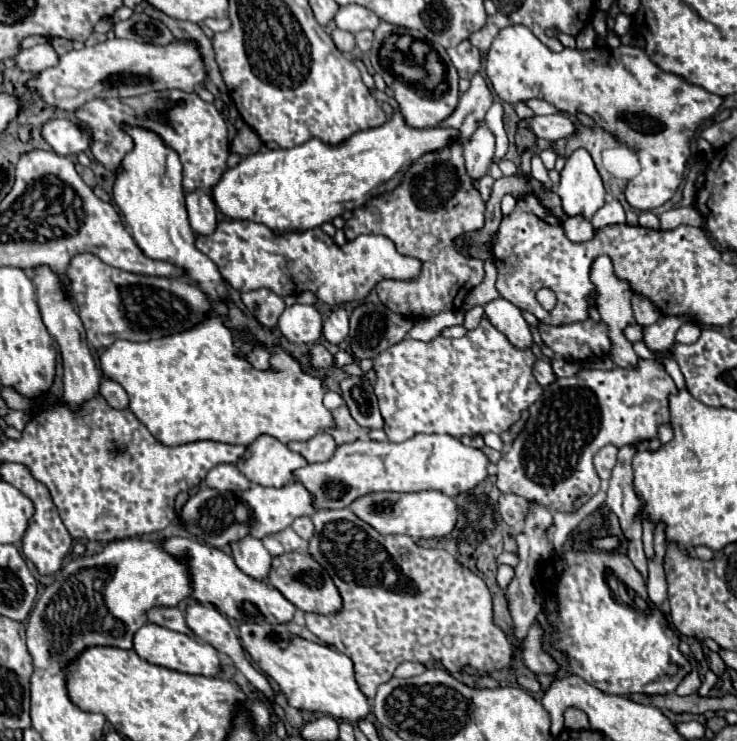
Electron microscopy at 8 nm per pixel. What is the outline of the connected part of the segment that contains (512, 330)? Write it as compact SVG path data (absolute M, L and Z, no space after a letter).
M499 297L488 303L484 307L484 311L486 311L486 317L490 319L490 323L494 327L498 327L512 345L516 345L520 349L532 347L532 333L528 329L528 323L524 321L520 309L514 307L514 303Z

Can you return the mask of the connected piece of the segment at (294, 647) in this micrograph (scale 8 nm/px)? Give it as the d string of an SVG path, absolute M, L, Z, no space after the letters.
M294 621L282 625L242 623L238 627L238 637L262 673L280 685L292 707L320 711L350 723L368 715L368 699L354 681L352 661L334 647L316 643L316 637L304 625Z

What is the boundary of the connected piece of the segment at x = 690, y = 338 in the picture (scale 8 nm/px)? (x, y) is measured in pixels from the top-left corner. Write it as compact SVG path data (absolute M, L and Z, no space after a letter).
M686 323L686 325L682 325L680 329L678 329L678 333L676 333L676 341L680 341L680 343L696 343L698 341L698 337L700 337L700 327L698 325L694 325L694 323Z

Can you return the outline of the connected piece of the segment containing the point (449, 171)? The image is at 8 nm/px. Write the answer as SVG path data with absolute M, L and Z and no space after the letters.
M476 73L472 77L472 85L470 89L460 97L458 107L454 109L454 113L450 117L446 117L442 121L440 127L454 127L460 131L460 137L446 149L436 151L436 153L426 153L422 155L418 161L412 163L412 167L406 171L402 183L392 191L392 193L384 193L378 197L372 197L364 207L356 209L352 213L352 219L346 221L344 225L344 233L346 239L354 239L358 235L364 233L378 233L384 235L388 239L392 239L396 243L396 249L402 255L408 257L416 257L422 261L422 273L418 279L414 281L380 281L376 285L378 297L380 301L394 313L406 315L408 319L422 319L422 317L434 317L442 311L454 311L460 309L464 305L466 295L470 293L472 287L476 287L482 279L484 279L484 265L478 265L476 259L470 259L464 255L462 247L462 239L474 231L480 231L484 227L484 203L480 199L478 189L474 187L474 183L470 181L470 177L466 175L466 167L464 167L464 157L462 157L462 141L468 139L470 135L474 135L474 131L478 129L478 123L484 119L486 111L490 109L494 101L494 95L484 79L482 73Z

